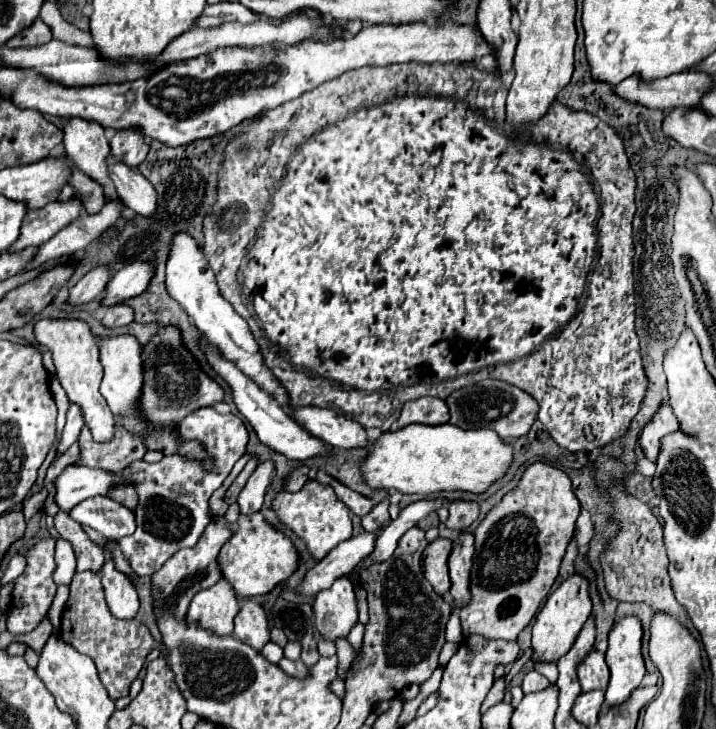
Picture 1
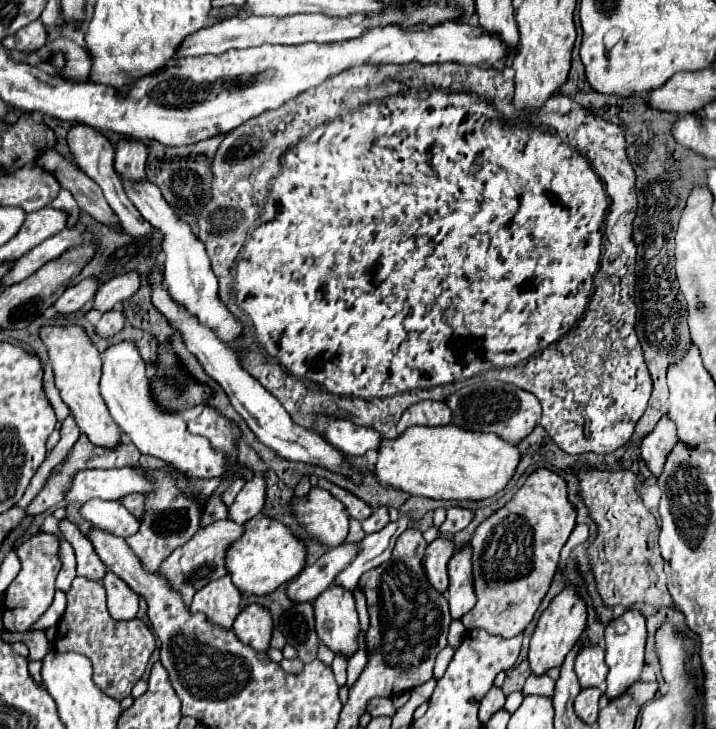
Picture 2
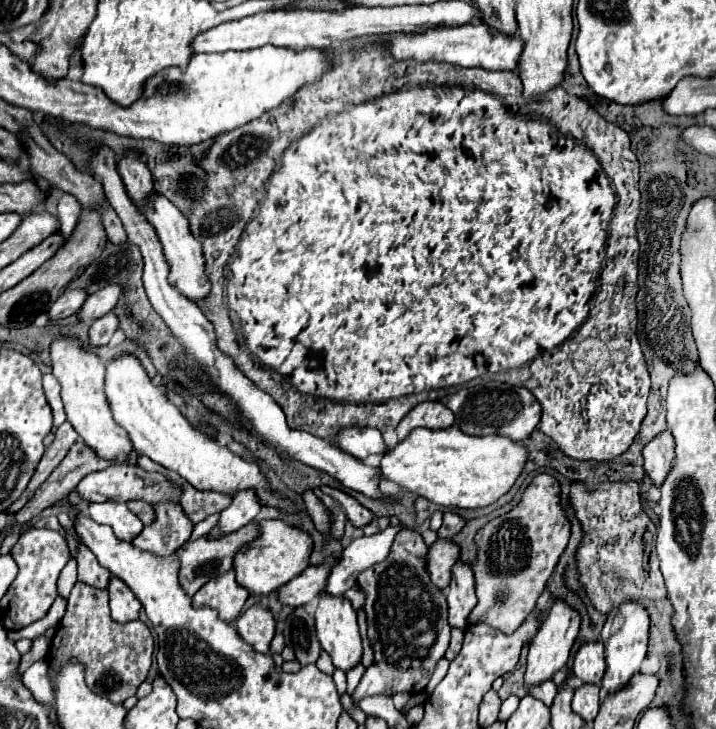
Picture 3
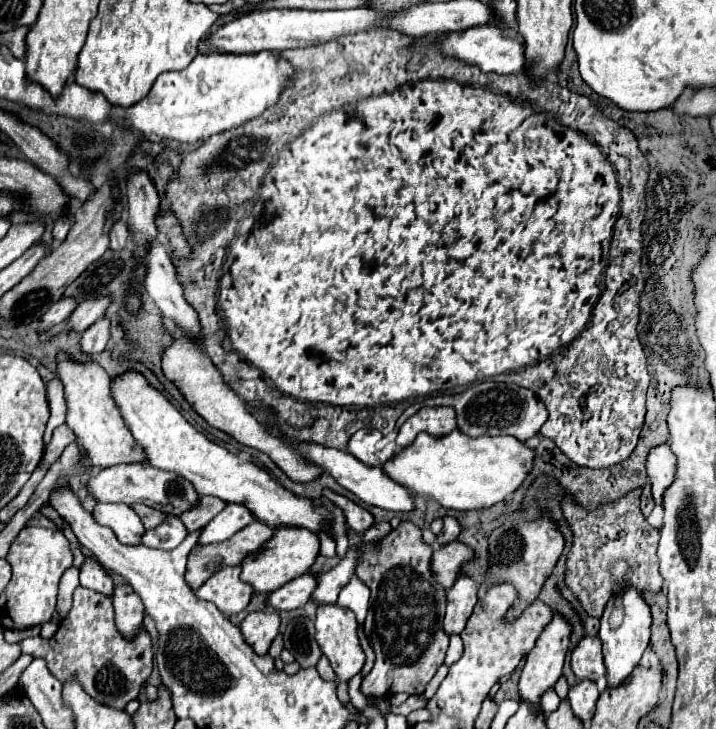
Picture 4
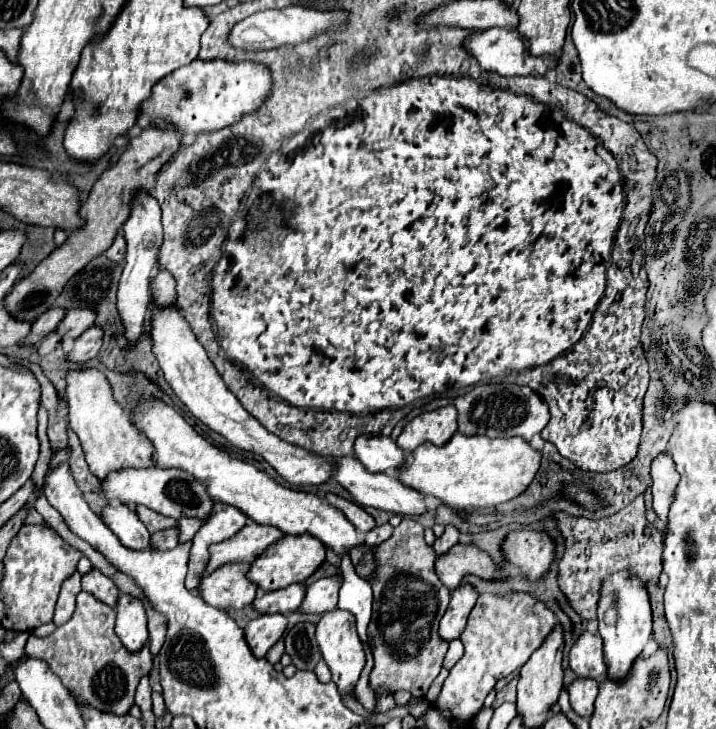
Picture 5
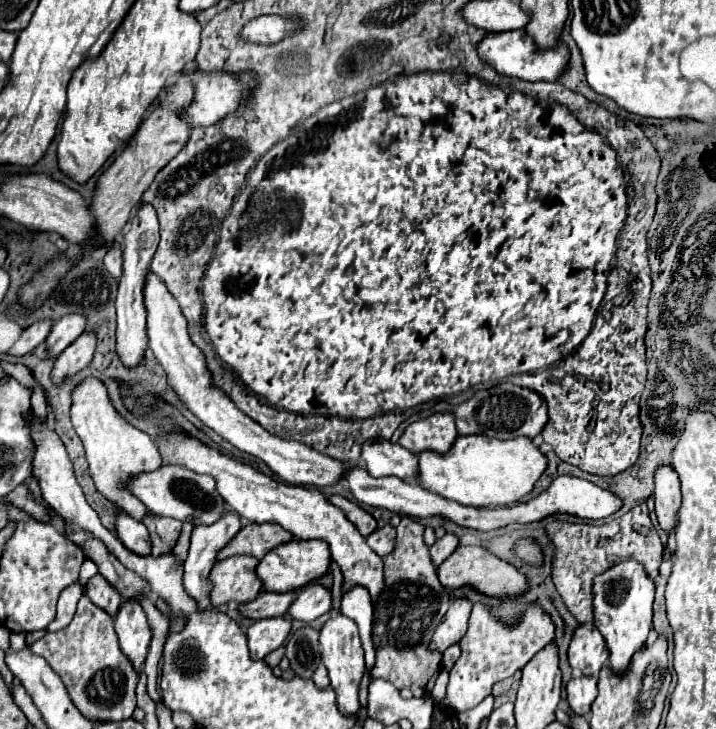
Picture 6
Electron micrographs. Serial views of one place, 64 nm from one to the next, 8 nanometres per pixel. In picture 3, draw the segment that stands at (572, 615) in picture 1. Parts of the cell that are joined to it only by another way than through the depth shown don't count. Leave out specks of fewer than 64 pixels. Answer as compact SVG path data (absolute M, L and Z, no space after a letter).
M556 600L554 606L550 608L544 624L540 626L536 638L532 640L530 644L530 650L528 650L528 664L526 664L526 672L524 672L524 686L530 688L530 686L538 686L546 680L552 680L552 676L566 666L568 662L568 656L570 656L570 648L578 636L578 630L580 630L580 616L576 610L572 610L566 602L562 600Z

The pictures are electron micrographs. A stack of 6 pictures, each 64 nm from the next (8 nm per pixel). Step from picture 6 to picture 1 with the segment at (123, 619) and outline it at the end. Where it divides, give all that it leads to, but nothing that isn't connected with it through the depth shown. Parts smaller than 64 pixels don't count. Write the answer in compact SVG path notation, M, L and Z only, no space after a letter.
M106 560L100 570L102 586L106 592L106 602L116 618L134 618L138 612L138 594L134 584L122 572L116 572L110 560Z

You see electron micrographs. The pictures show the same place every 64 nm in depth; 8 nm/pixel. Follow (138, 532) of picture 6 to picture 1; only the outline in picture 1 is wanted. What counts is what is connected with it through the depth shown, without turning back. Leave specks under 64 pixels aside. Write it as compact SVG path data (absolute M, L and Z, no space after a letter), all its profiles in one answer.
M108 496L88 498L72 508L72 512L68 514L78 524L86 524L110 540L120 540L136 530L136 520L132 512L122 504L116 504L116 500Z

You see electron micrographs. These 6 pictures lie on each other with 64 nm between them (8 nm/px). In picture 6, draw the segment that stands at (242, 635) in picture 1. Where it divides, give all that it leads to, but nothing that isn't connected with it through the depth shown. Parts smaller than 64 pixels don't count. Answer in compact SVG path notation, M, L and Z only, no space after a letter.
M264 618L256 620L248 628L248 646L250 646L250 658L252 660L264 660L266 654L274 652L276 648L284 646L288 634L290 634L290 620L280 618Z

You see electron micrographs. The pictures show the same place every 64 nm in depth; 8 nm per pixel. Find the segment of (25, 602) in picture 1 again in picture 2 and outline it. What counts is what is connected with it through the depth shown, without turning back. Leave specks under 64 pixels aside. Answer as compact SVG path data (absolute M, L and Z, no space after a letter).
M38 532L30 540L22 542L16 548L16 554L22 562L22 570L16 576L16 580L8 586L4 592L4 602L2 602L2 620L4 628L8 632L26 632L52 604L54 598L54 580L62 568L60 562L60 538L56 534L48 532Z

